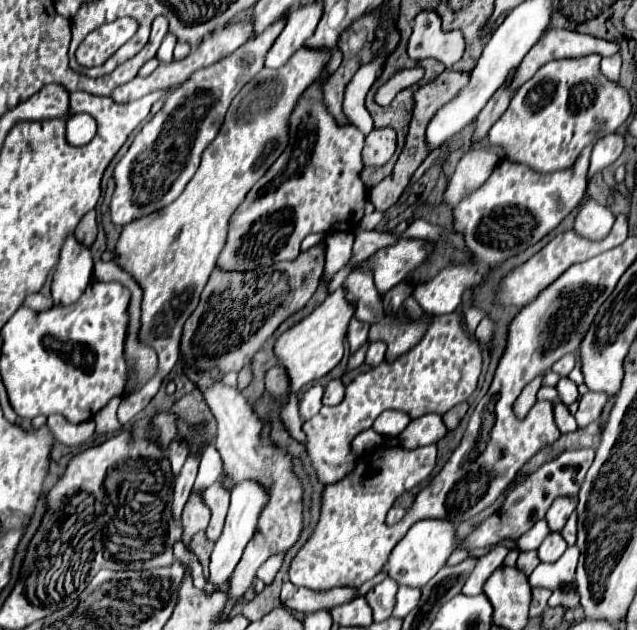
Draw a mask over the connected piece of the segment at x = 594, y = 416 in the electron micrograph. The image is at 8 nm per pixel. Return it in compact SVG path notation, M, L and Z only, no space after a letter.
M586 393L586 395L580 399L578 413L574 415L574 417L576 417L576 423L578 423L580 427L586 427L586 425L590 425L592 421L598 421L600 415L602 415L604 405L606 405L606 395Z

